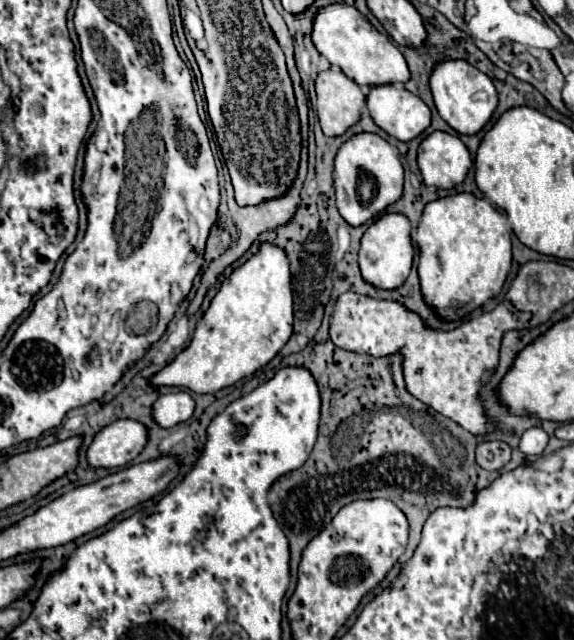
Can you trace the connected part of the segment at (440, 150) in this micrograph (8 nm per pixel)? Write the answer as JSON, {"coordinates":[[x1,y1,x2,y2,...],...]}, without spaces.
{"coordinates":[[435,131,423,139,417,151,417,161,423,183,443,191,463,183,473,165,471,155,461,139,443,131]]}

